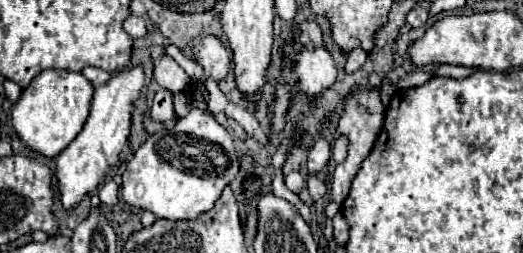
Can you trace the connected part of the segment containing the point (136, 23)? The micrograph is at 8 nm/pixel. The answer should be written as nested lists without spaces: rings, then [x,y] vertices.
[[[128,16],[124,22],[124,30],[132,36],[132,38],[144,38],[146,36],[146,22],[138,16]]]

